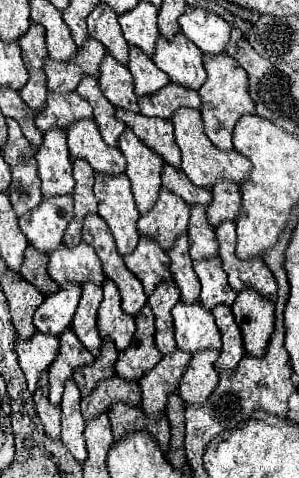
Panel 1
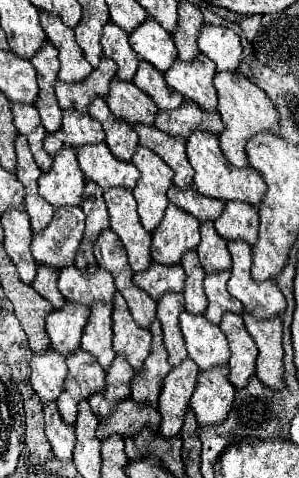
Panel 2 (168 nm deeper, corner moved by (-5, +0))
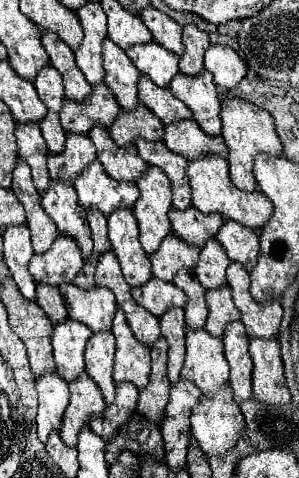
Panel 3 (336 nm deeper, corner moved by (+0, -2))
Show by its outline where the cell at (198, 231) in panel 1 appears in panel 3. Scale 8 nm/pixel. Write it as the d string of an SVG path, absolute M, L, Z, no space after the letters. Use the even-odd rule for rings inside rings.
M209 240L209 244L205 244L205 248L201 250L199 256L199 264L195 266L195 276L197 280L209 290L209 288L221 288L227 284L225 278L225 270L229 266L229 258L225 254L225 250L221 248L221 244L217 244L217 240Z

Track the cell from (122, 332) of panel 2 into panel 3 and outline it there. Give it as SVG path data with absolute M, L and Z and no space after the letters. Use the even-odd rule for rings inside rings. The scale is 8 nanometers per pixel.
M117 310L113 328L111 328L115 340L117 340L117 352L115 352L115 368L113 368L113 380L115 384L131 382L137 388L145 388L149 382L149 348L143 344L137 344L137 338L133 336L131 328L127 326L127 320L123 312Z

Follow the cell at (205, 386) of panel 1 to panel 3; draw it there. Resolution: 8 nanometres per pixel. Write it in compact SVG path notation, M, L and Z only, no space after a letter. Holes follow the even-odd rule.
M229 386L221 388L217 396L203 396L201 404L197 404L191 416L191 434L199 442L199 448L203 450L205 458L223 456L225 452L229 452L237 444L237 440L245 434L245 430L247 430L245 418L239 406L233 402L233 390Z

